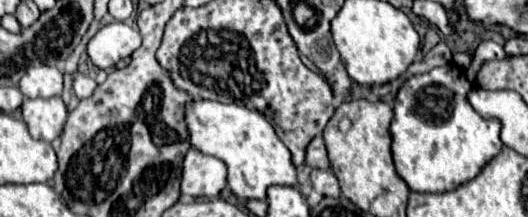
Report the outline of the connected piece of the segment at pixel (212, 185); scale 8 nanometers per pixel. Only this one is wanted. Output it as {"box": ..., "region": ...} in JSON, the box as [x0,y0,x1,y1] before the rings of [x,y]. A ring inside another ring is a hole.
{"box":[180,150,226,198],"region":[[[188,150],[182,164],[180,190],[192,198],[216,198],[226,186],[226,168],[222,160]]]}

